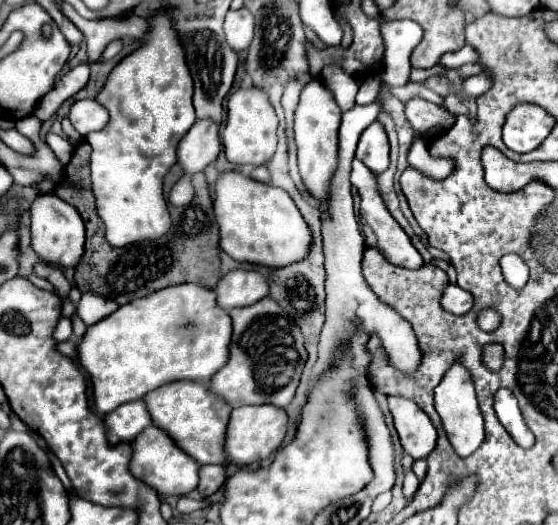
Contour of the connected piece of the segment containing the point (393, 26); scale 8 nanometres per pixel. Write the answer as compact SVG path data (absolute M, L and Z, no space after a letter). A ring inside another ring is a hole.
M390 21L382 23L382 37L386 45L384 71L380 77L386 85L398 87L410 81L410 53L422 39L422 27L414 21Z

